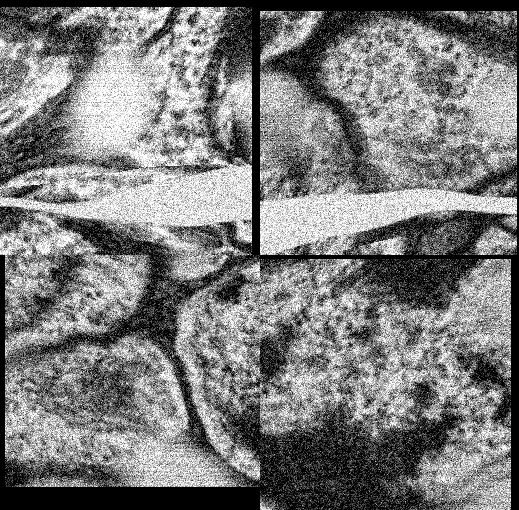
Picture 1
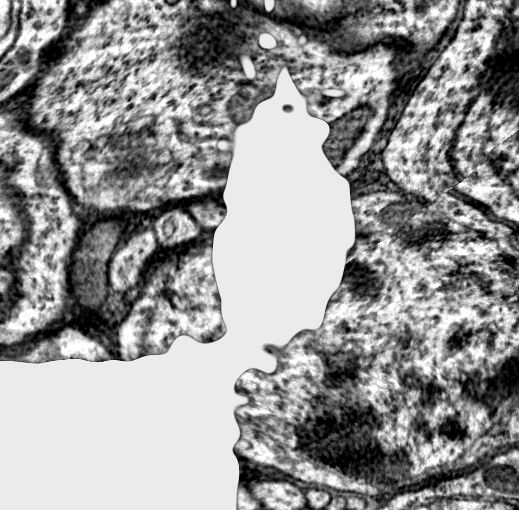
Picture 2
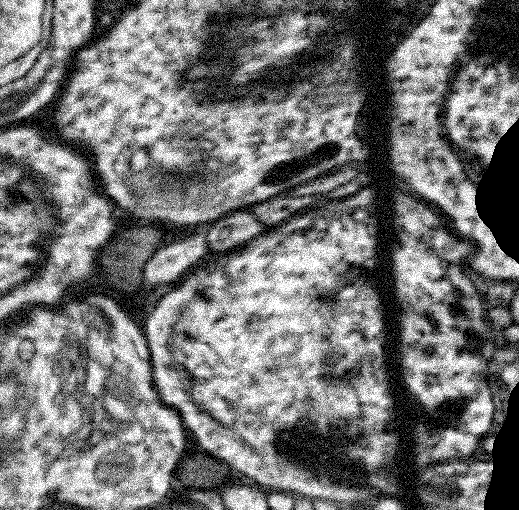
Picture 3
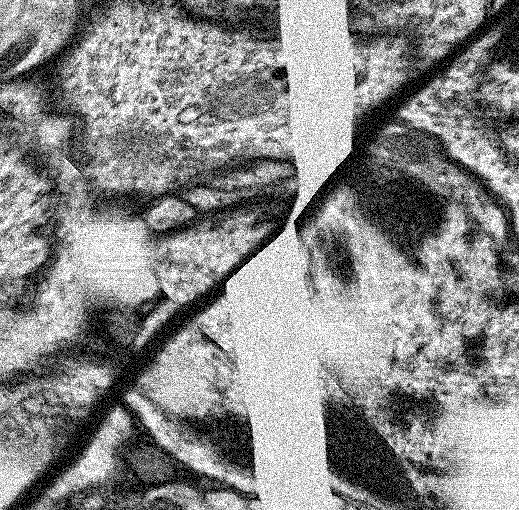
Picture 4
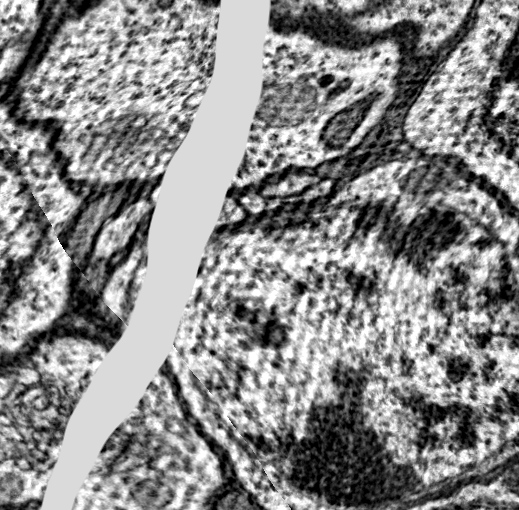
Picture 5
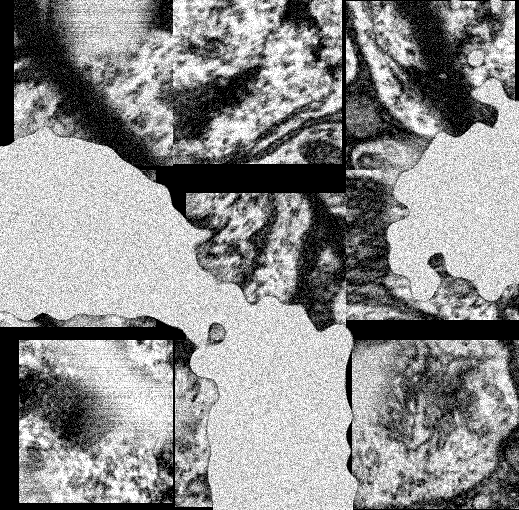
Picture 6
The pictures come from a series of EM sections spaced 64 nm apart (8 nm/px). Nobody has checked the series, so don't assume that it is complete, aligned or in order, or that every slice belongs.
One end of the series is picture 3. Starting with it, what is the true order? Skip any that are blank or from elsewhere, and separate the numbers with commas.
3, 2, 5, 4, 6, 1

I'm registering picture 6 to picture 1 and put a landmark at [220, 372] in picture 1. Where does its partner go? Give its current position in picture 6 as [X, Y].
[390, 15]

